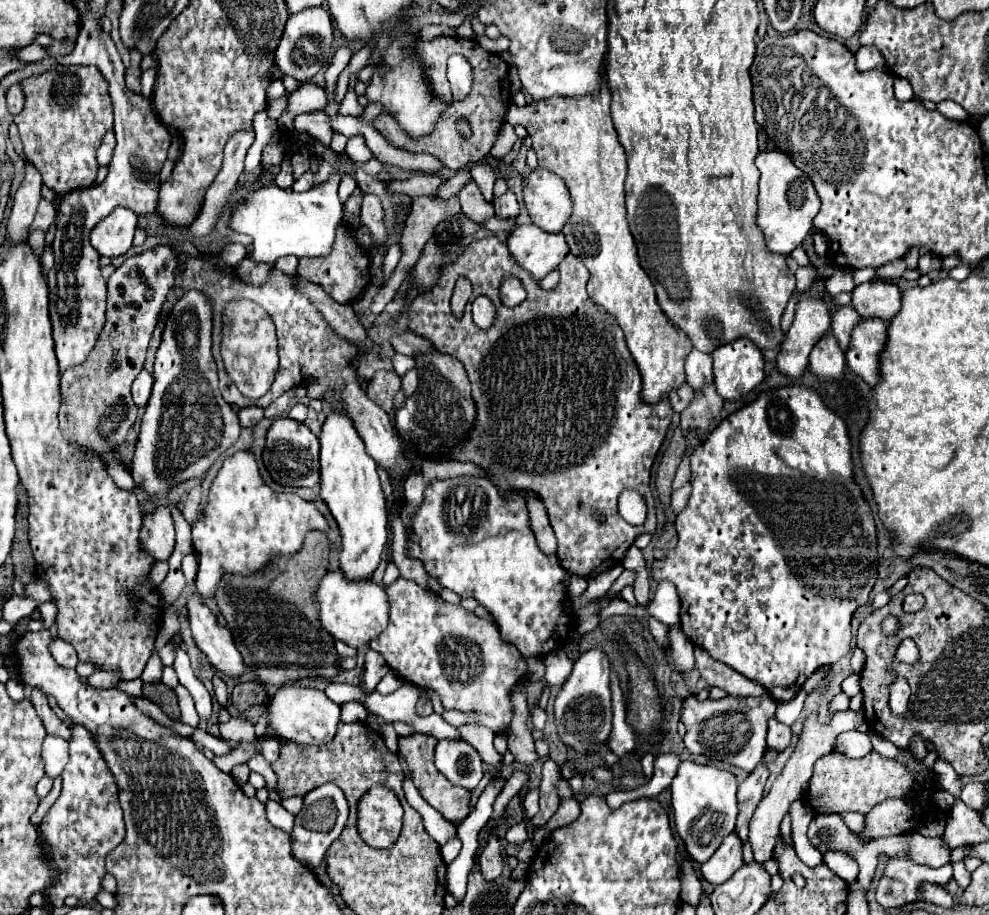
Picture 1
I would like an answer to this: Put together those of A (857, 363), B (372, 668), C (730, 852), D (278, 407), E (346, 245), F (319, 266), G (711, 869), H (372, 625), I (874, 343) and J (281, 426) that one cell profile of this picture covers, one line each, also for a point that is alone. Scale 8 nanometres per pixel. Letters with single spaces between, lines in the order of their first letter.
A I
B
C G
D
E F
H
J

